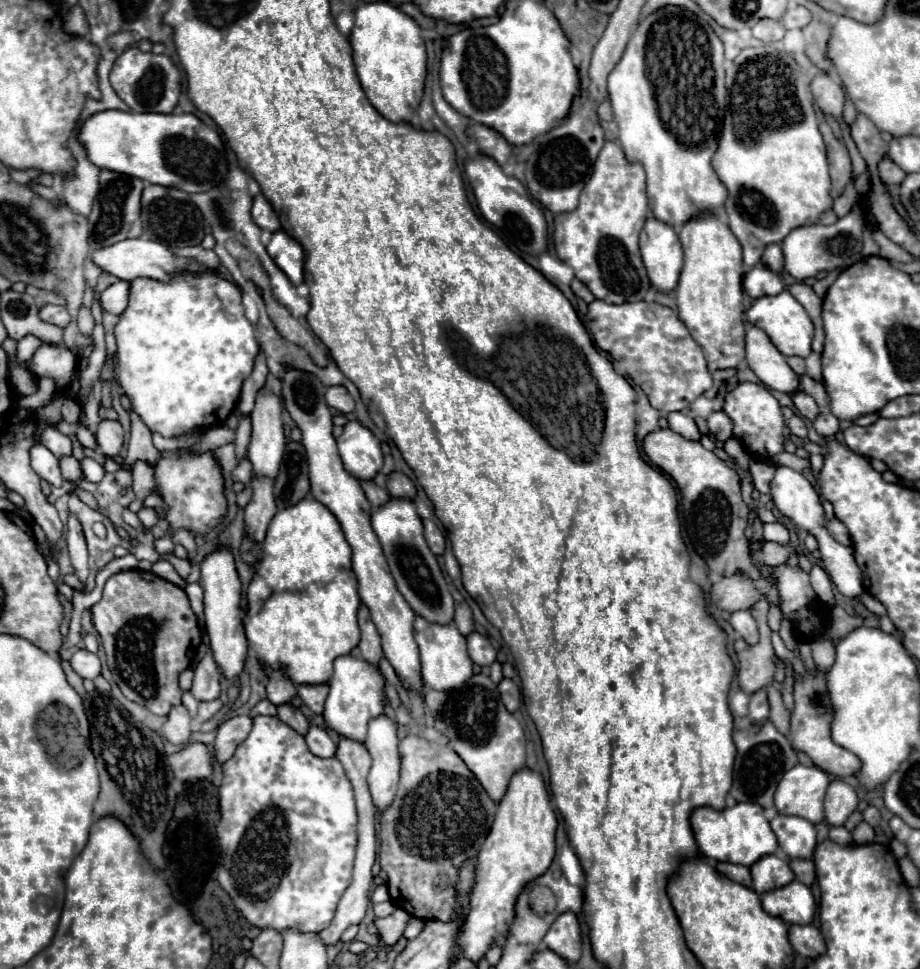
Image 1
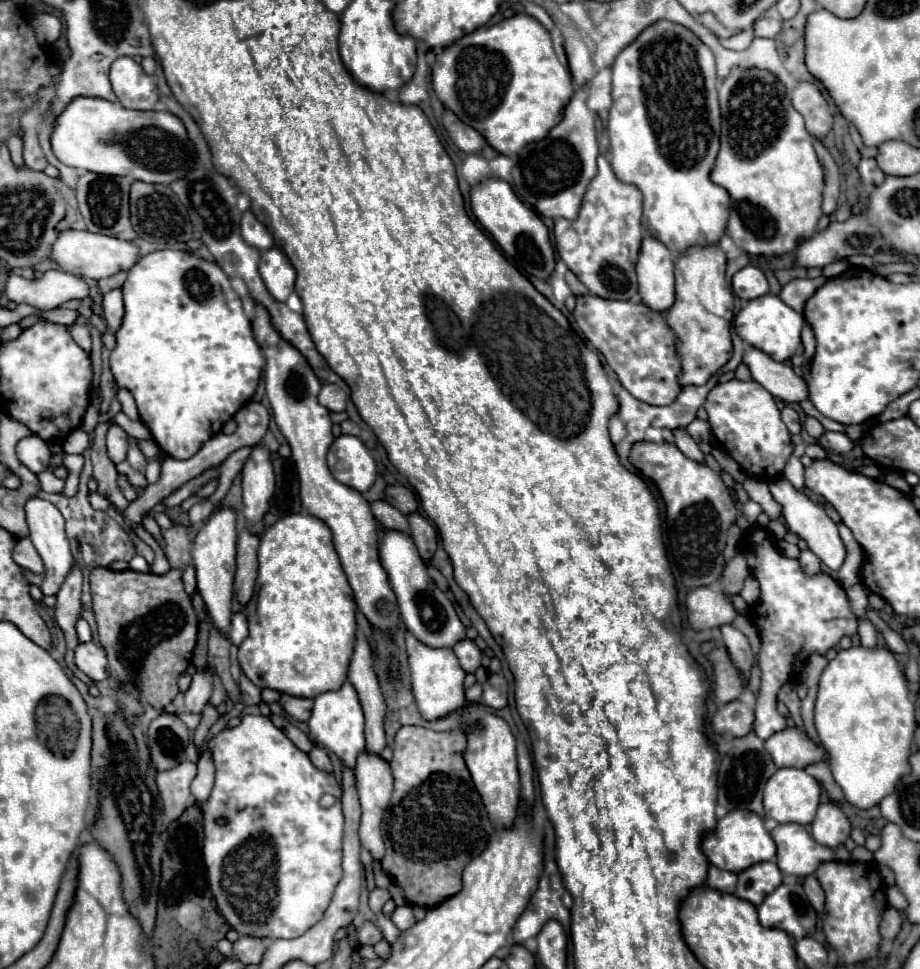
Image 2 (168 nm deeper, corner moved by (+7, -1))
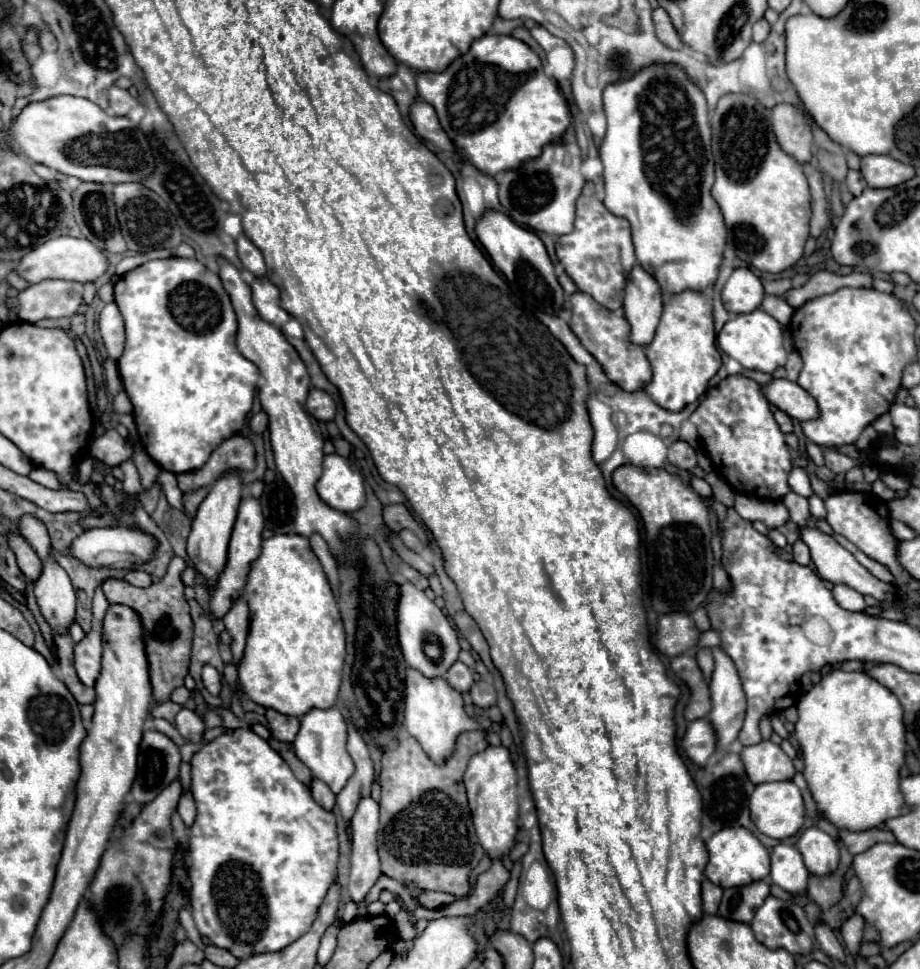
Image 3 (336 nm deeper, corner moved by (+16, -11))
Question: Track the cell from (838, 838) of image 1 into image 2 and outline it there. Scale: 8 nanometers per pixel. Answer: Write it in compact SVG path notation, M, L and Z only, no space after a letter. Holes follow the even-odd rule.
M797 823L779 825L771 831L771 835L777 843L777 865L783 871L783 875L813 875L821 863L837 857L849 857L845 847L833 851L825 849L823 845L817 845L817 841L813 841L813 837L807 835L805 827Z

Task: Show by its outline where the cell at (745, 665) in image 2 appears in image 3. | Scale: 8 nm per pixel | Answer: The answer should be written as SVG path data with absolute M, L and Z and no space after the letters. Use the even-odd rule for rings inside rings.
M714 647L712 655L716 667L710 679L712 711L708 719L716 729L718 747L724 749L738 737L746 713L746 695L732 657L722 647Z

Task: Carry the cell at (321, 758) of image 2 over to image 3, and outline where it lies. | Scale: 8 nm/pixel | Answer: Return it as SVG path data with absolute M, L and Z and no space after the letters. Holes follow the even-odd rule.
M314 777L310 789L312 789L312 797L314 797L324 809L330 809L330 811L332 811L334 803L336 803L336 795L332 795L330 787L328 787L324 781L320 781L320 779Z

